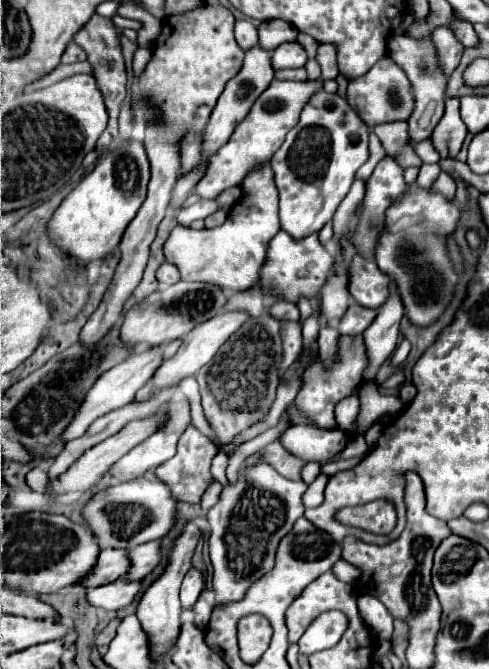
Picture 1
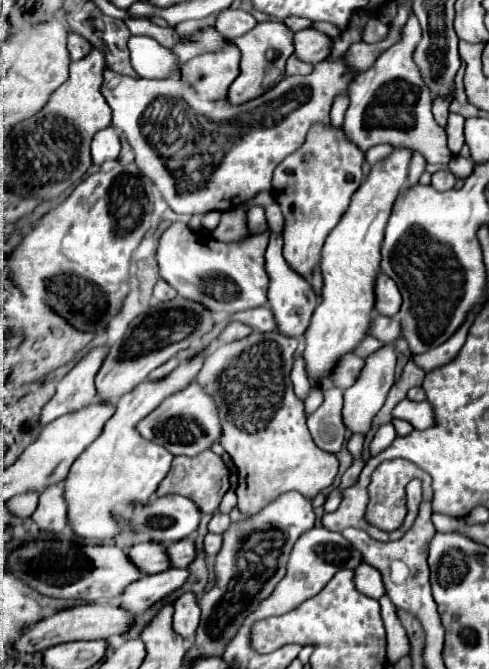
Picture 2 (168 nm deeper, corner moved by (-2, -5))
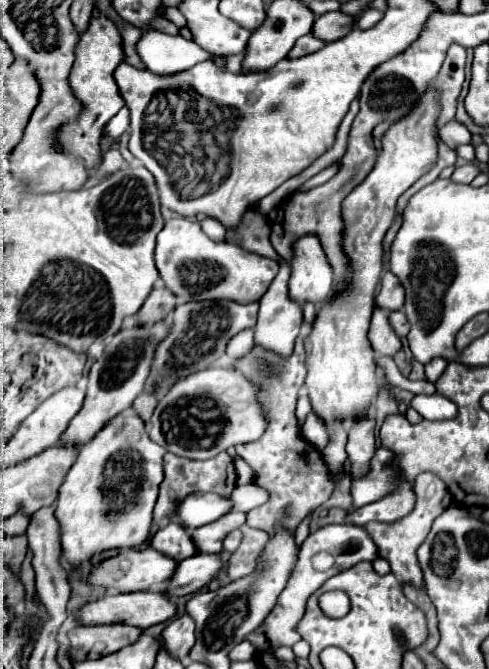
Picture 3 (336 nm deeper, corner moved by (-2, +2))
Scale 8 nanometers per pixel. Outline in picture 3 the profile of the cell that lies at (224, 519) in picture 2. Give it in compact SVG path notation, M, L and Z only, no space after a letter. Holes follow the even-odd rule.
M241 511L227 513L223 519L217 519L215 525L203 525L193 531L193 541L199 549L199 553L221 553L223 551L223 539L245 525L247 515Z

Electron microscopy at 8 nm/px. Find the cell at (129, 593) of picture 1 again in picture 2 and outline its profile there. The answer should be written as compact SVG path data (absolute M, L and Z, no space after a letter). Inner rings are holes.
M169 568L159 574L143 576L141 580L129 584L121 596L119 596L119 606L127 610L129 614L143 614L149 606L171 594L175 588L179 588L187 580L189 572L187 570L177 570Z

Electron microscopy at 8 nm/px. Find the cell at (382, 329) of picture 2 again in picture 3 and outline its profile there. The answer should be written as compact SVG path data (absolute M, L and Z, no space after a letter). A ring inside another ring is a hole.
M403 311L389 313L389 321L391 321L391 325L393 325L393 329L395 329L395 333L399 337L405 337L409 333L409 321L407 321L407 317L405 317Z

